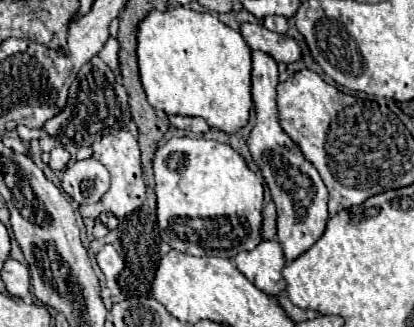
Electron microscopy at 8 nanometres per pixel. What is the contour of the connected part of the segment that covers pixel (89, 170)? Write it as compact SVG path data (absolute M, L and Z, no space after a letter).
M95 159L75 161L65 169L61 187L79 205L97 203L109 189L109 171Z

